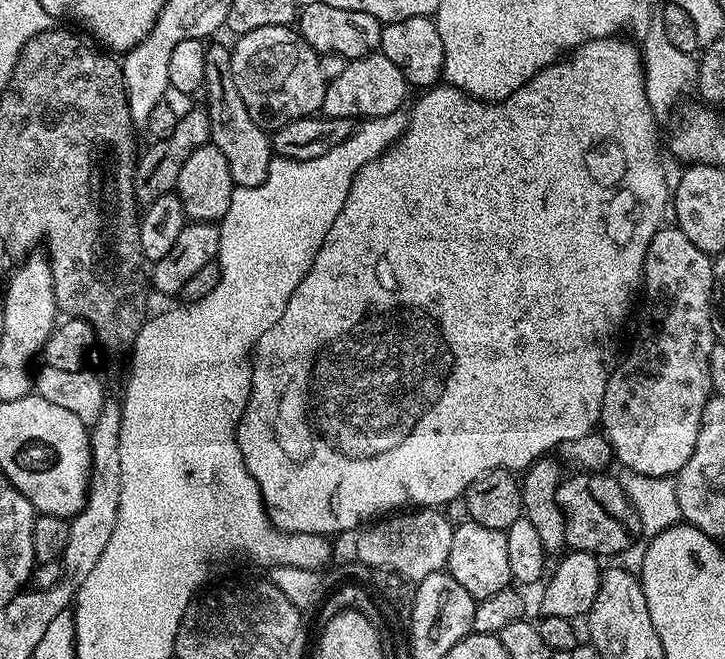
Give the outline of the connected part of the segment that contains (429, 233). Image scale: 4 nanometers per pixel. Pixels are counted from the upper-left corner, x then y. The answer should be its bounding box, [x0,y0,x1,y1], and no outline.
[236,36,670,538]

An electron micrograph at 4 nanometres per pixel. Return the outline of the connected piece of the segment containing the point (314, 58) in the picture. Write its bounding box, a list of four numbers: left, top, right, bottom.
[231,26,328,130]

